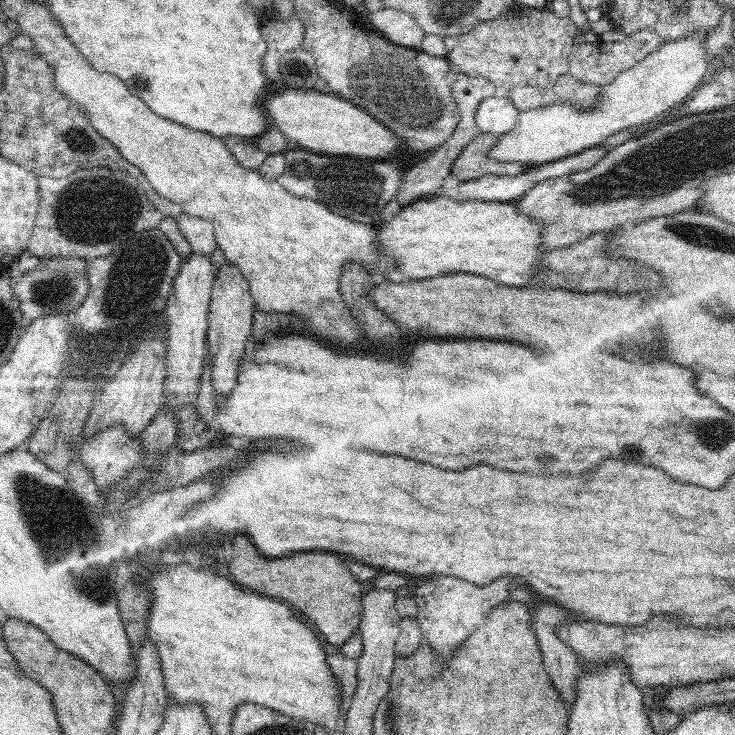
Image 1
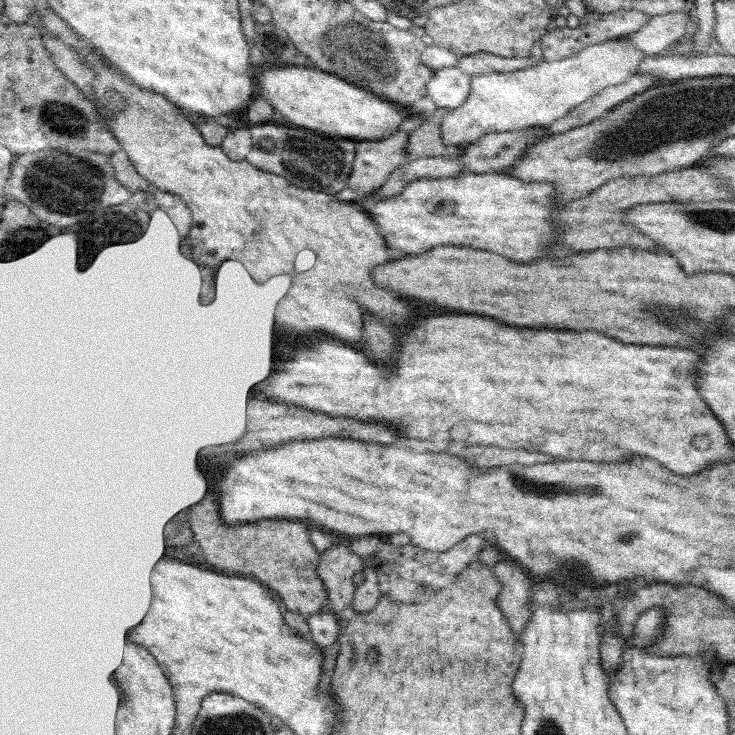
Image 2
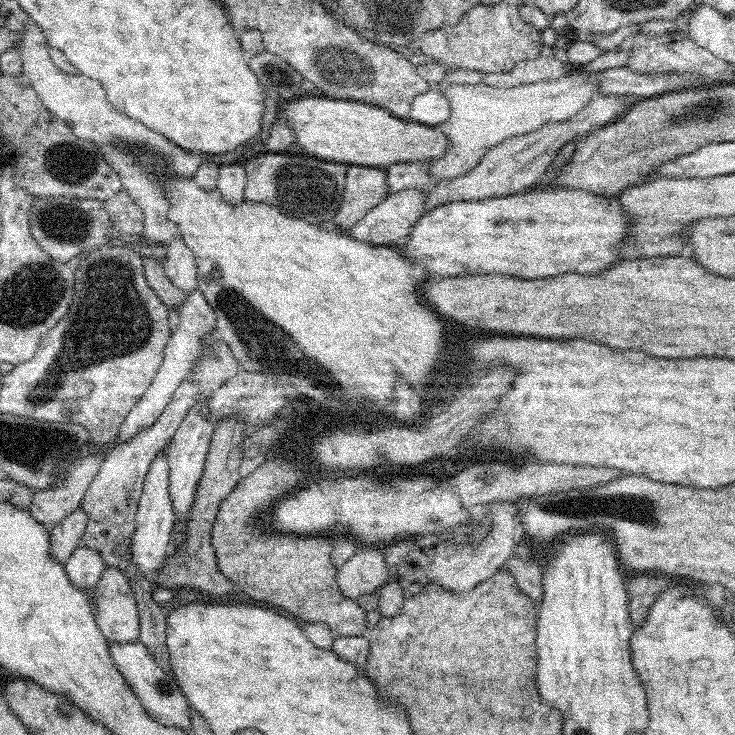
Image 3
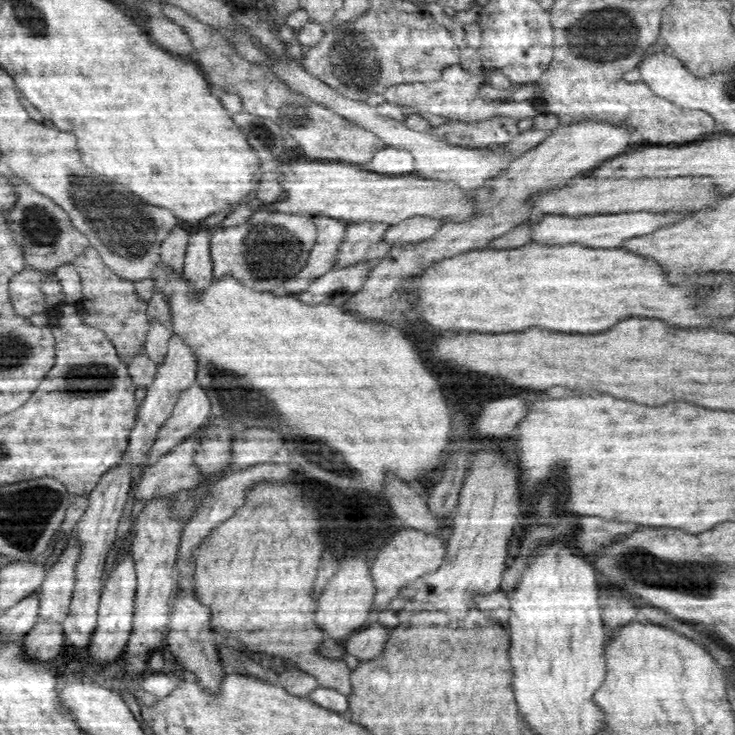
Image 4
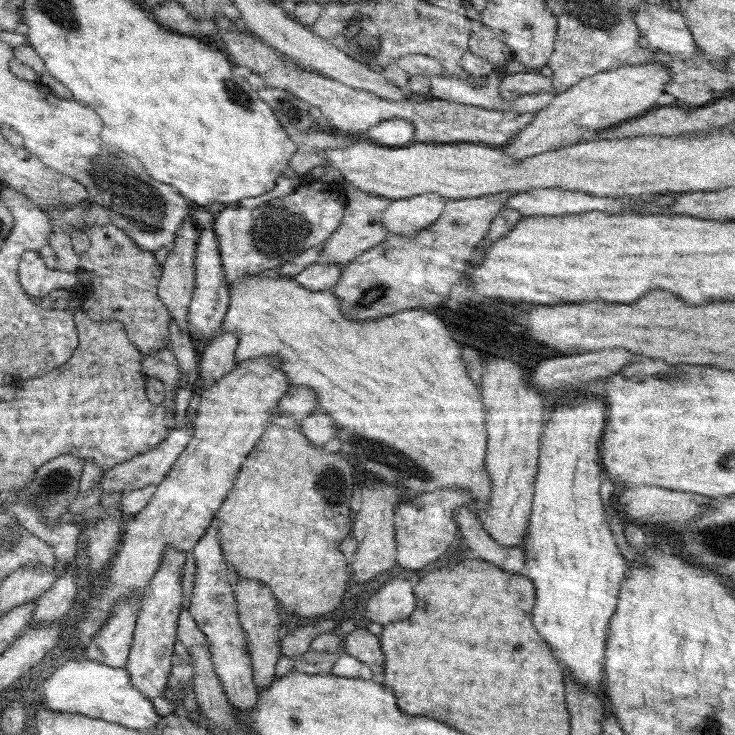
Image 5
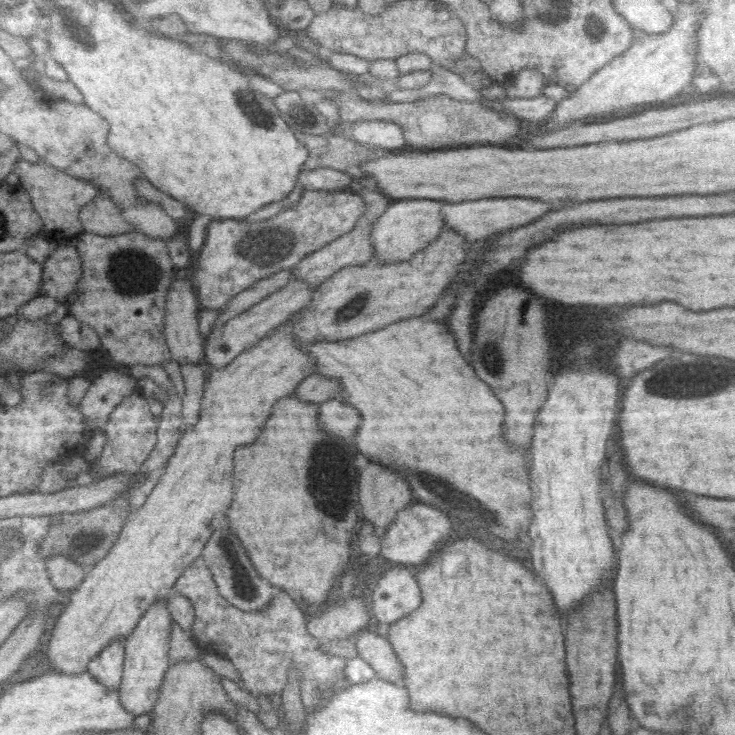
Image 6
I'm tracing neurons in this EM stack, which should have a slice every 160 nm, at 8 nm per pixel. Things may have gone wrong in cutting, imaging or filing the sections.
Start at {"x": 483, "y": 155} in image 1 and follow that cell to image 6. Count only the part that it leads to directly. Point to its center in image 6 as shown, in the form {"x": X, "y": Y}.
{"x": 350, "y": 251}

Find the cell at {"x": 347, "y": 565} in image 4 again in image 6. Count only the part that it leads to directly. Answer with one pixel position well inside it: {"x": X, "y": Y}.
{"x": 383, "y": 493}

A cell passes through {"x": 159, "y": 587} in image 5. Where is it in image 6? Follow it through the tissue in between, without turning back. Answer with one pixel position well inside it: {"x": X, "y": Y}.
{"x": 146, "y": 655}

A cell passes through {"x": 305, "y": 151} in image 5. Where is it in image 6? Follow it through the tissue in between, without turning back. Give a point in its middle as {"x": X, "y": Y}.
{"x": 336, "y": 151}

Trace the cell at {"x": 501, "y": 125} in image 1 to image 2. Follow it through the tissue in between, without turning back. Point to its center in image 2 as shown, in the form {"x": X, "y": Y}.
{"x": 449, "y": 88}

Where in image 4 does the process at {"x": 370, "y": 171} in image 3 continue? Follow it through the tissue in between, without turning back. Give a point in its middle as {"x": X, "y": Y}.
{"x": 331, "y": 232}

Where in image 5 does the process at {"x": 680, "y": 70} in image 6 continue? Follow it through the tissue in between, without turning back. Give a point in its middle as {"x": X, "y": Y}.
{"x": 619, "y": 94}

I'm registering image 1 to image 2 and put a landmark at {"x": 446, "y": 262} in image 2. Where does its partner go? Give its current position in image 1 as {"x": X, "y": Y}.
{"x": 478, "y": 291}

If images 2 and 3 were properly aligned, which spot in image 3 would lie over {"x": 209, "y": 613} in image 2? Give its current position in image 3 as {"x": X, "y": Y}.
{"x": 228, "y": 641}

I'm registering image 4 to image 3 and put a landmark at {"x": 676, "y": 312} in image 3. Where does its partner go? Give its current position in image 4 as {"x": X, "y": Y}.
{"x": 647, "y": 361}

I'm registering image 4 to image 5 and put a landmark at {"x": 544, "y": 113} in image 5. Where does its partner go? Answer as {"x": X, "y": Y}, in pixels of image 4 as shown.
{"x": 531, "y": 146}

